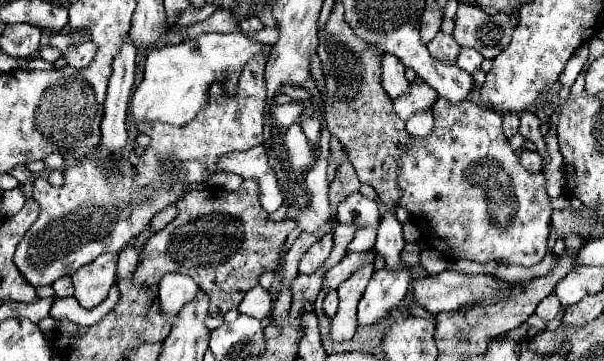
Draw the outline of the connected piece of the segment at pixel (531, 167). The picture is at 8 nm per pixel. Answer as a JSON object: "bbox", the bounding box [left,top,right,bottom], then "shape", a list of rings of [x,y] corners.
{"bbox":[520,150,542,172],"shape":[[[522,150],[522,154],[520,154],[520,164],[522,164],[528,172],[542,172],[542,170],[540,170],[540,156],[538,156],[536,152]]]}

